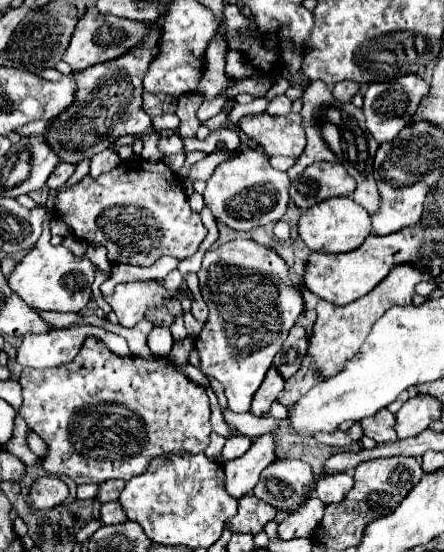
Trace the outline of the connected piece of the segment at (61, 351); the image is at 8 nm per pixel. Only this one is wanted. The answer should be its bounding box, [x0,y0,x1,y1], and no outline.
[16,324,132,368]

